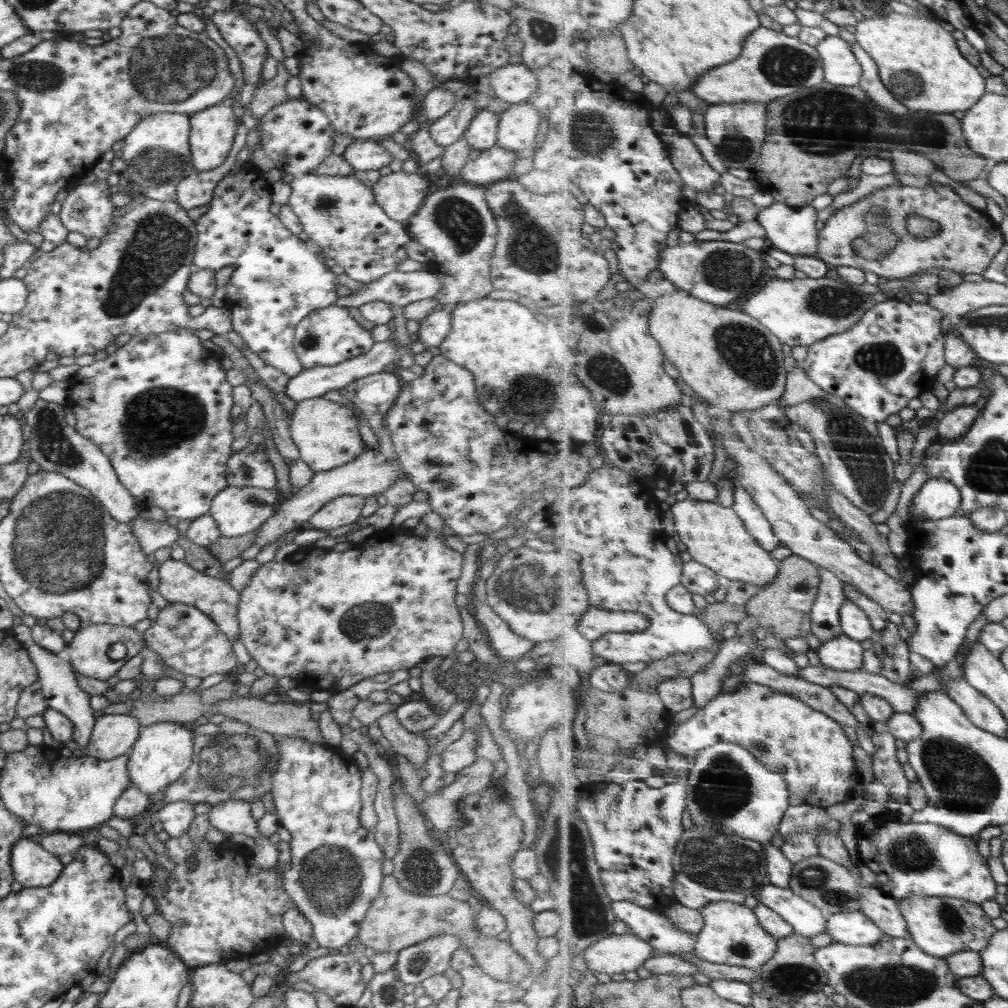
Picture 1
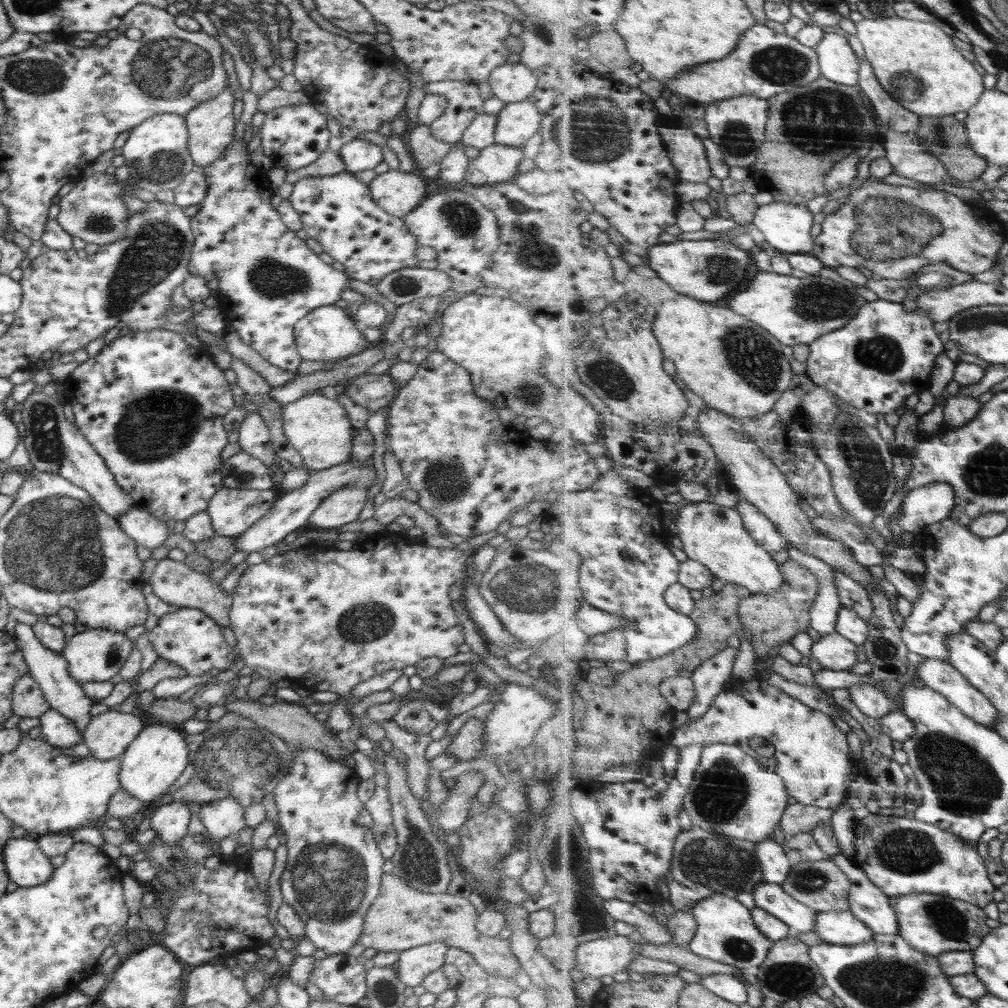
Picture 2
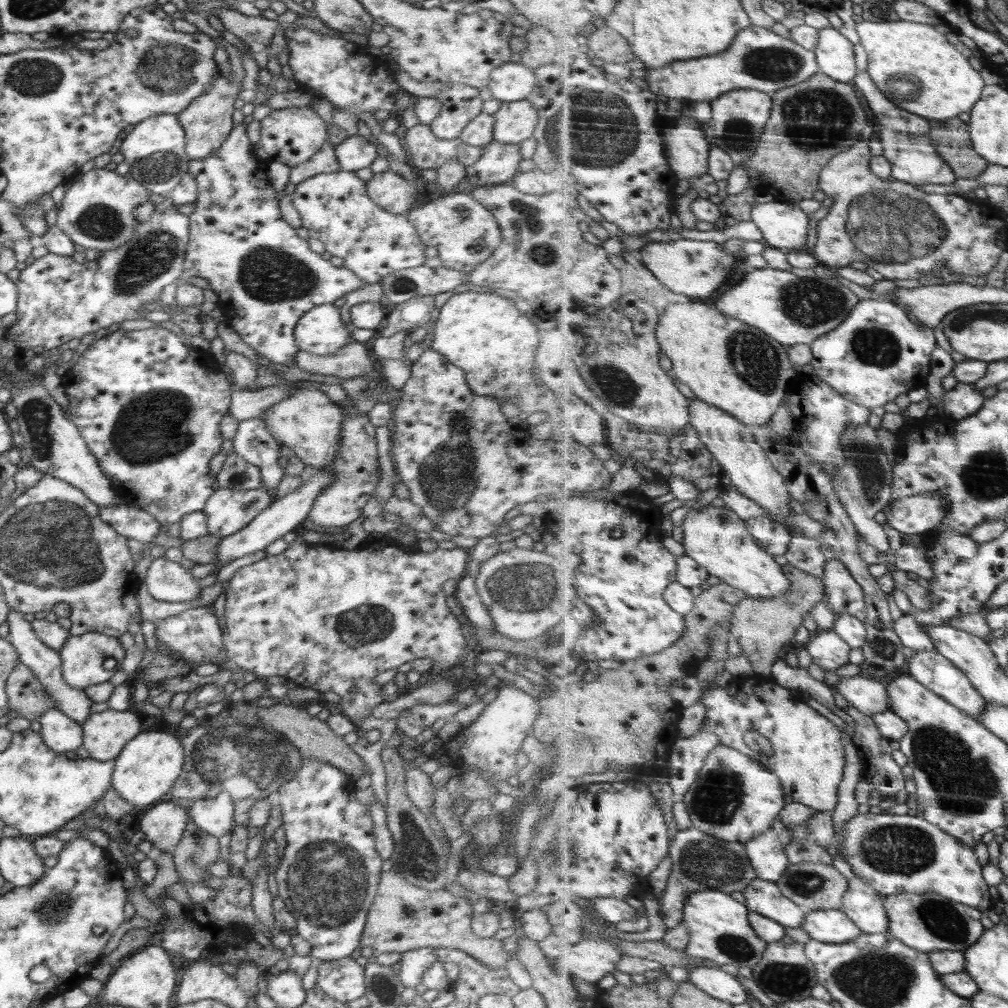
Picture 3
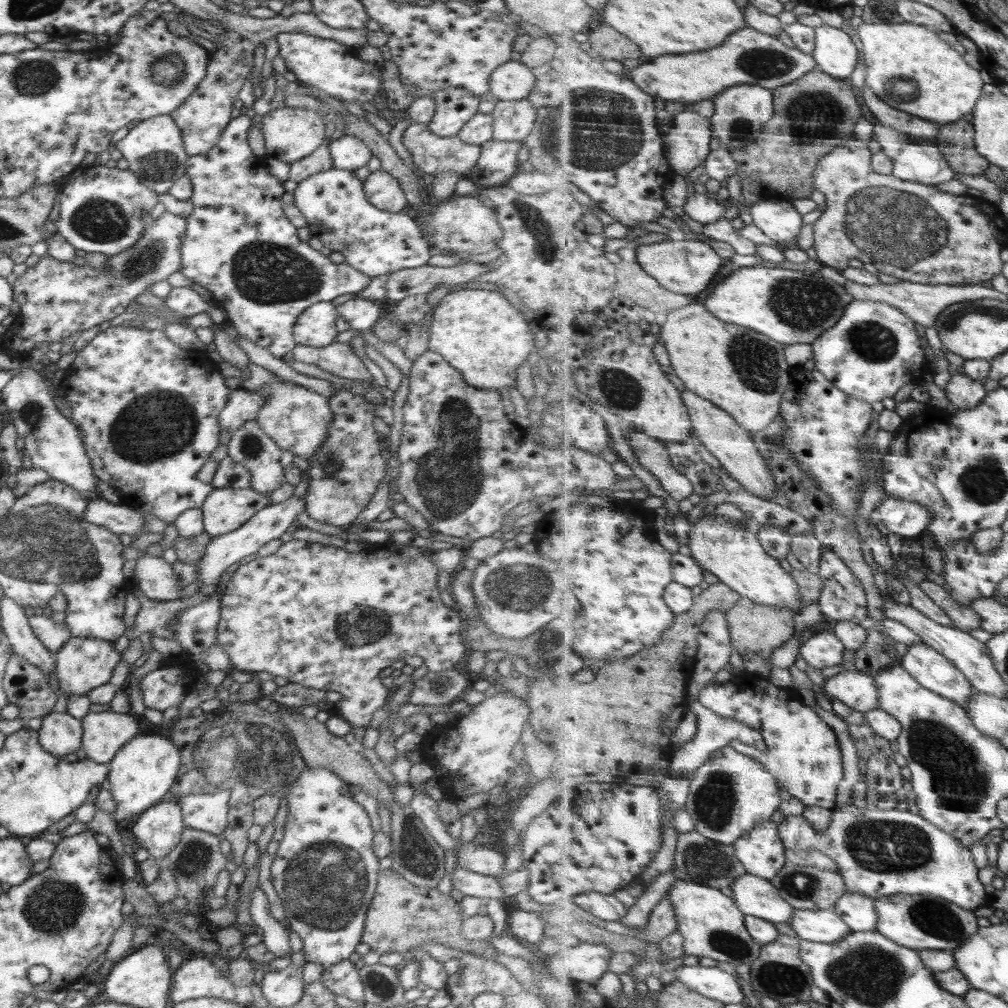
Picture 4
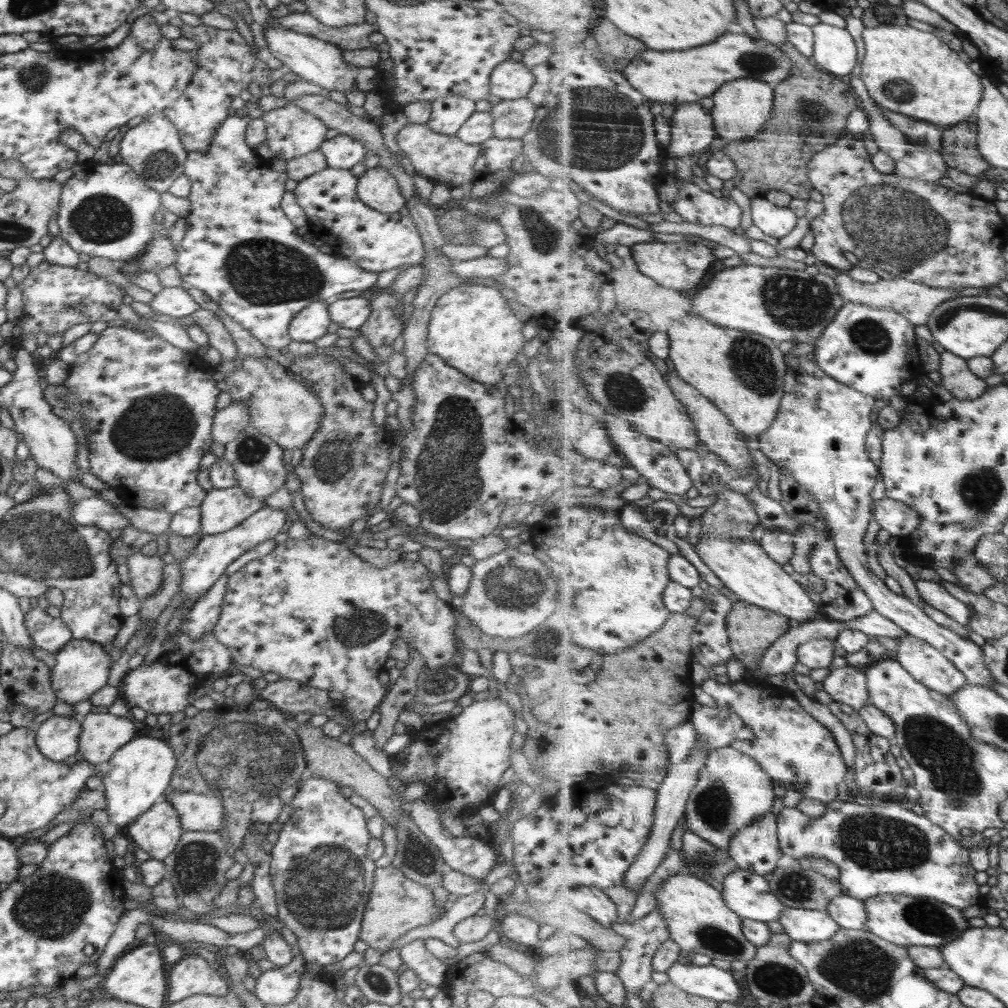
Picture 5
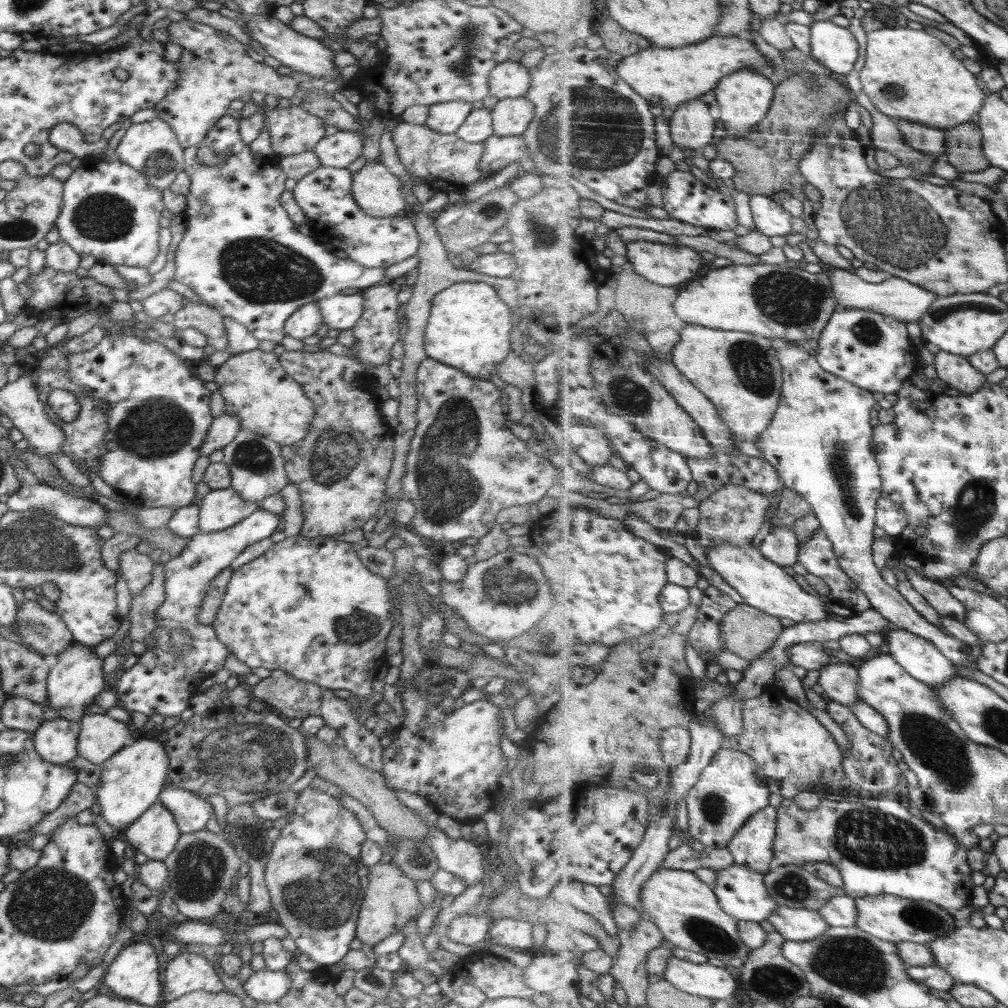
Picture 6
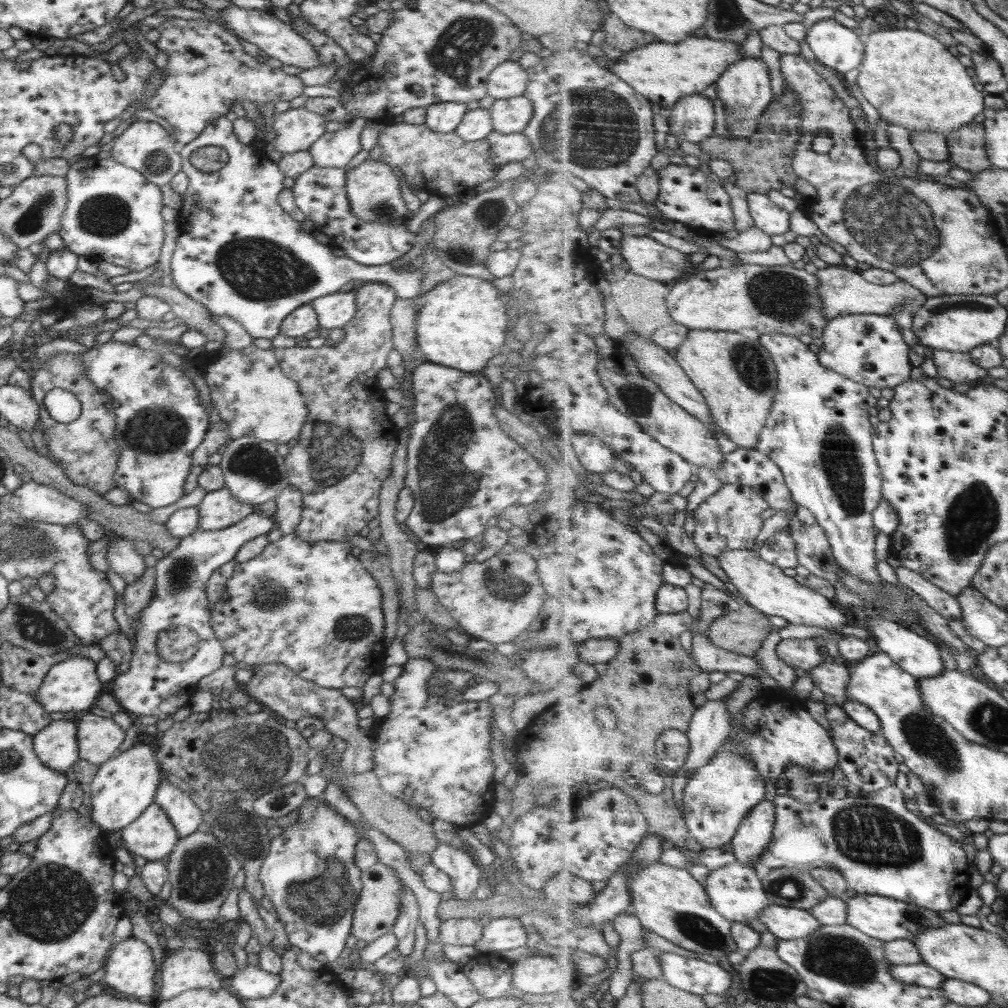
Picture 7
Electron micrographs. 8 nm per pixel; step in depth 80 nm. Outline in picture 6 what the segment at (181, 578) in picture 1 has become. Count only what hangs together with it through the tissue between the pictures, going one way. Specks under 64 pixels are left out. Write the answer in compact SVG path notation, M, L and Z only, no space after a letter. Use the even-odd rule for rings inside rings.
M134 546L124 550L119 557L119 568L129 591L139 593L152 580L154 561L146 554L138 553Z

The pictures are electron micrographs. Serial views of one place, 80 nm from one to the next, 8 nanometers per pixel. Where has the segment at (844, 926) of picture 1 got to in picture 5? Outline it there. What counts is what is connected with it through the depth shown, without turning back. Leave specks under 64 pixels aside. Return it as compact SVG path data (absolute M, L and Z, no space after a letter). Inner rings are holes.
M788 907L779 918L785 932L797 942L822 942L838 936L841 923L832 916L828 909L812 910L809 908Z

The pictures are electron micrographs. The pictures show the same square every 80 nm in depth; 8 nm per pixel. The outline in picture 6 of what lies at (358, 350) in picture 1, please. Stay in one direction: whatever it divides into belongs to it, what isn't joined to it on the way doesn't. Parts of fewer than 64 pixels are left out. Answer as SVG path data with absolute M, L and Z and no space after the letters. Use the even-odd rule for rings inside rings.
M310 303L301 306L293 315L286 320L284 333L297 340L316 335L316 331L323 326L322 313L317 303Z

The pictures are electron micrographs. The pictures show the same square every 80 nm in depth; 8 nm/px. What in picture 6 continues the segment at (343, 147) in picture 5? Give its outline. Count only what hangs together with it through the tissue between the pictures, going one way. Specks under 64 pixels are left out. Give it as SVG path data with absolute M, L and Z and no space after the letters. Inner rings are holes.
M338 131L335 134L324 135L318 144L313 146L322 166L347 168L347 166L362 155L363 141L354 131Z

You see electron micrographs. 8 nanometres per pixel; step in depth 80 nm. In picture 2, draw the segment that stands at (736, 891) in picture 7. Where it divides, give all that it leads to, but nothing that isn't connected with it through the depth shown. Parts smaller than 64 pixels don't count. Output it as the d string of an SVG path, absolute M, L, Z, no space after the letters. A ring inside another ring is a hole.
M766 881L760 884L752 894L755 897L756 906L765 908L791 926L793 936L815 931L820 912L790 896L782 885Z

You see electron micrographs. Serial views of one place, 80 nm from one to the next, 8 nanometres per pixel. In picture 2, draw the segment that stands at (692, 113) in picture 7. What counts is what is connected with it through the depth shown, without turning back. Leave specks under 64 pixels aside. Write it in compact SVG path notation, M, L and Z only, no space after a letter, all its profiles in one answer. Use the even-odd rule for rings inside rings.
M662 126L662 140L683 180L706 183L715 176L705 142L694 130Z

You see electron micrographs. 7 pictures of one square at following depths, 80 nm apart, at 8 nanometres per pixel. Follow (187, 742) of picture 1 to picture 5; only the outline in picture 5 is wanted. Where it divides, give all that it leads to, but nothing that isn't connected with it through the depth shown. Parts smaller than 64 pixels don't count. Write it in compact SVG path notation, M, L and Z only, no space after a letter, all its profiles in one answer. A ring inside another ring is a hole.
M138 733L130 742L121 746L107 760L107 770L102 774L103 791L106 795L106 810L110 823L122 828L138 819L159 800L165 799L166 788L176 768L172 747L162 739Z

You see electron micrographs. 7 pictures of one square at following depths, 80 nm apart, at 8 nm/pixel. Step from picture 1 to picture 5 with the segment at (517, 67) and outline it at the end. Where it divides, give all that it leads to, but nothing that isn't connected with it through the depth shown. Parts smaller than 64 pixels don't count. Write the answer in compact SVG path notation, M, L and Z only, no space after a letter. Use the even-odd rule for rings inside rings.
M510 59L494 67L489 79L490 92L501 100L524 98L535 81L531 69Z

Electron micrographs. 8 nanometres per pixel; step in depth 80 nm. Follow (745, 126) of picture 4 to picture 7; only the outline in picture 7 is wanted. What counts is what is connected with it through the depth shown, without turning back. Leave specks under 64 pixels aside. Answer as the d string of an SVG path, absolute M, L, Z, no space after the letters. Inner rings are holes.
M746 57L726 71L717 82L718 97L734 120L752 120L764 116L776 98L772 92L772 76L763 59Z

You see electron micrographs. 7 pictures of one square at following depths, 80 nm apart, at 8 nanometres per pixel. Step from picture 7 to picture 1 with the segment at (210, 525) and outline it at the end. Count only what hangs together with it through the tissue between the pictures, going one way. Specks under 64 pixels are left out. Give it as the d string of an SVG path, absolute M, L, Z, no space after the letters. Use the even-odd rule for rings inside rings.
M228 485L214 496L208 513L216 521L221 536L242 536L257 531L261 524L274 514L278 506L276 496L279 493L277 487L266 489L254 486Z

